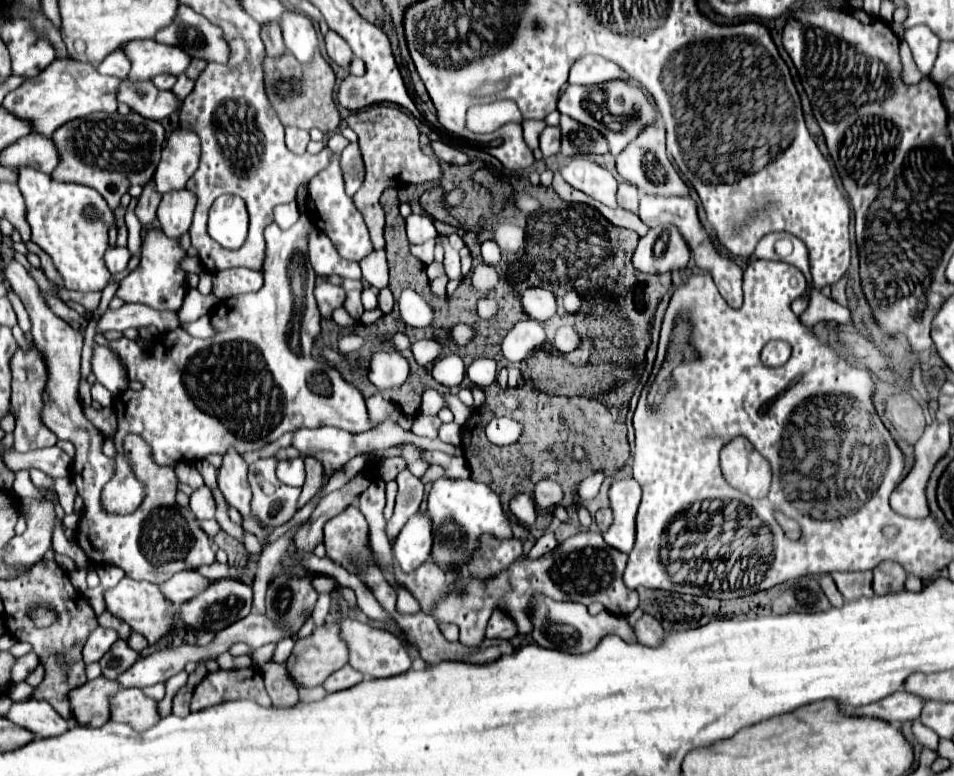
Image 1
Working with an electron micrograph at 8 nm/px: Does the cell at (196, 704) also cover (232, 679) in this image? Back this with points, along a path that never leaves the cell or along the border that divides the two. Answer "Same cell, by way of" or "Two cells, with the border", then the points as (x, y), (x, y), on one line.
Same cell, by way of (220, 693), (223, 682)

